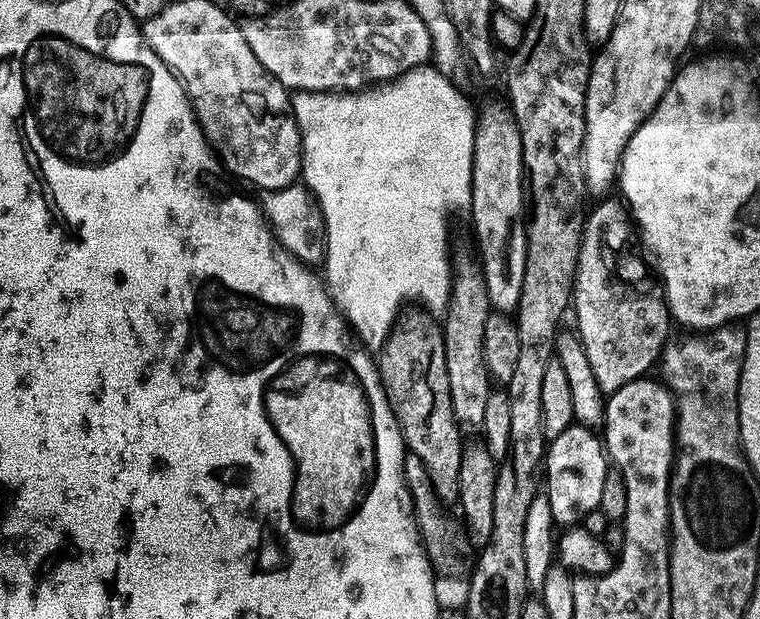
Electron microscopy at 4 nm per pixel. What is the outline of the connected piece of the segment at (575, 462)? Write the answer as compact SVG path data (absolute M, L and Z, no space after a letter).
M567 428L546 448L546 492L548 508L553 521L560 526L572 526L590 510L599 508L602 498L602 482L606 482L610 461L601 437L588 428Z

